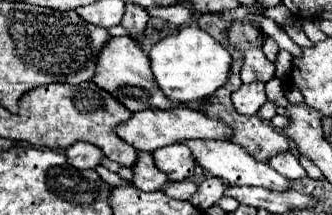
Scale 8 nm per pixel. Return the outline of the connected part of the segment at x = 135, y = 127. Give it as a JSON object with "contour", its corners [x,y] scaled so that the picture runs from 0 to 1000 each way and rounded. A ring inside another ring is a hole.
{"contour":[[[533,493],[533,512],[425,512],[401,521],[389,558],[346,586],[346,623],[370,642],[383,670],[395,670],[413,698],[461,707],[473,688],[569,651],[569,642],[642,642],[642,651],[684,651],[696,633],[696,595],[678,586],[660,558],[623,549],[617,530],[575,512],[563,493]]]}

